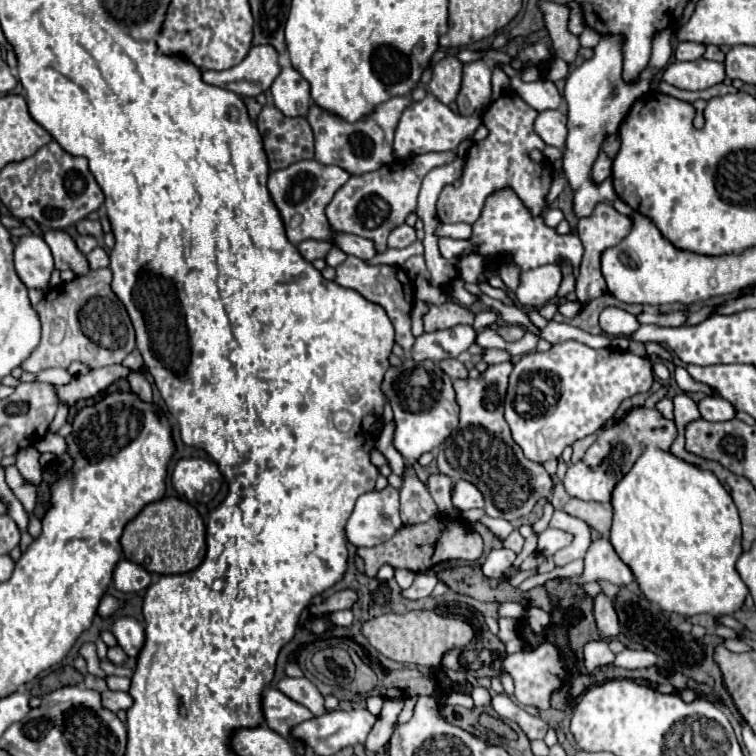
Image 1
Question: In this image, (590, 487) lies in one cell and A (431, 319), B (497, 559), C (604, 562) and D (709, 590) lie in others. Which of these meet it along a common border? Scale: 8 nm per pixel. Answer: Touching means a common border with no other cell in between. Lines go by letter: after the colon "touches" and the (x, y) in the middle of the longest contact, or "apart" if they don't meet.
A: apart
B: apart
C: apart
D: touches (634, 462)

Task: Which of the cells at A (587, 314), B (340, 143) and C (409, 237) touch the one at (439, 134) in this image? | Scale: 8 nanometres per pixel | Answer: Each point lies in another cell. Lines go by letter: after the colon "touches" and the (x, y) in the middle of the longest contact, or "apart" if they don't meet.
A: apart
B: touches (395, 129)
C: apart

